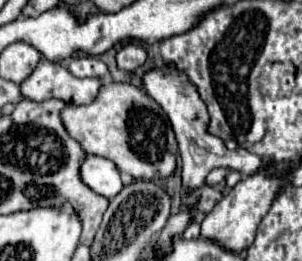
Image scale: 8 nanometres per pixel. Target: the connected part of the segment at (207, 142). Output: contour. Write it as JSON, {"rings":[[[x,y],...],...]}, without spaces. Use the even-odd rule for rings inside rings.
{"rings":[[[160,63],[154,69],[144,71],[142,75],[142,87],[146,93],[162,107],[162,111],[168,115],[172,129],[176,133],[178,145],[180,145],[180,157],[182,157],[182,185],[188,189],[198,189],[204,185],[206,175],[214,167],[226,167],[226,169],[236,169],[242,175],[254,173],[254,169],[262,167],[262,159],[242,147],[228,151],[224,147],[224,141],[218,139],[216,135],[208,133],[208,123],[210,115],[206,111],[204,101],[200,99],[196,87],[190,83],[184,71],[176,69],[176,65],[170,63]]]}

